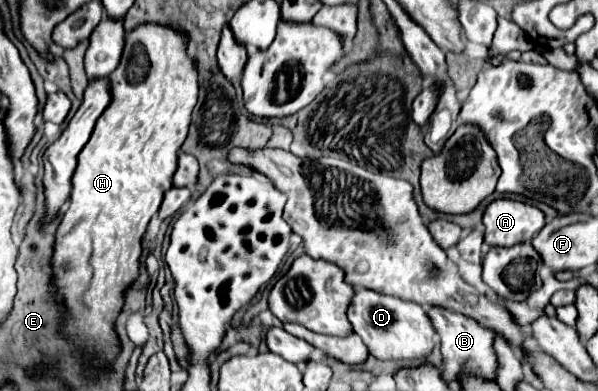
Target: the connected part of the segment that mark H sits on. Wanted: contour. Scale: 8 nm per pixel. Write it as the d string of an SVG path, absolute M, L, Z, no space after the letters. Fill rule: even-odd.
M145 25L145 27L137 27L133 33L127 33L127 43L125 43L125 51L123 51L123 59L119 63L119 67L109 75L111 79L111 95L113 95L113 103L111 107L107 107L107 111L103 111L103 115L99 117L97 125L95 125L95 131L91 135L91 139L87 141L87 145L83 147L83 151L79 153L77 157L77 167L75 167L75 173L71 177L71 197L69 197L69 207L61 219L61 225L57 229L57 239L55 239L55 247L53 247L53 257L51 257L51 269L53 269L53 277L51 277L51 285L55 287L55 295L61 297L61 301L65 303L67 307L67 333L73 333L73 341L75 345L83 345L83 355L89 363L93 361L115 361L117 355L121 353L121 341L119 341L119 335L115 331L115 321L123 309L123 299L125 299L125 291L131 287L131 283L139 277L139 259L141 259L141 253L143 253L143 247L141 247L141 239L145 235L145 229L151 221L151 217L159 211L159 205L163 201L163 193L167 189L171 189L171 179L173 179L173 173L177 169L177 151L181 147L181 143L185 141L187 137L187 129L189 129L189 123L191 123L191 111L197 103L197 95L199 95L199 85L197 85L197 71L195 71L195 65L193 65L193 59L189 57L187 49L189 49L189 41L173 31L173 29L167 29L167 27L161 27L161 25ZM69 305L81 305L85 311L81 315L81 319L75 317L75 325L71 327L69 325Z

